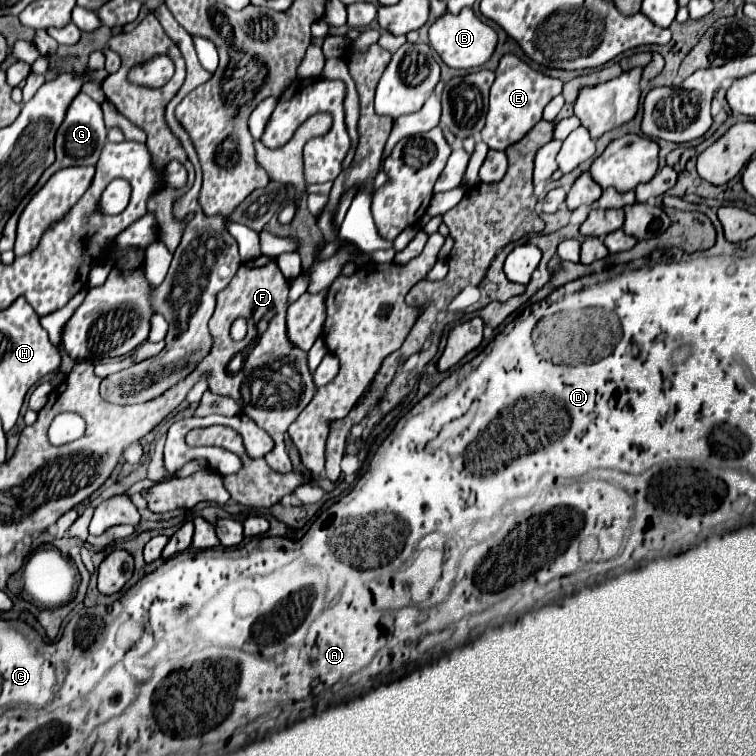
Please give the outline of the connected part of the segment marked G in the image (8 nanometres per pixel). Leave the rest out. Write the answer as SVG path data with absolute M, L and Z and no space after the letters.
M79 93L71 101L63 123L57 129L57 135L55 135L55 163L49 169L45 169L47 173L43 173L43 181L47 181L55 173L55 169L63 169L65 165L95 165L97 157L101 153L101 145L105 145L105 141L107 141L105 137L107 137L107 127L105 127L105 121L103 121L101 105L95 103L89 95Z

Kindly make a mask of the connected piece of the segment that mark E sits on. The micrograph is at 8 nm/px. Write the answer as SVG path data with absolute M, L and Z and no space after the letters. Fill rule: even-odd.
M507 53L499 59L499 65L495 69L495 81L491 85L489 93L489 109L487 109L487 123L481 129L483 141L489 145L489 149L507 149L513 145L513 141L519 141L537 121L541 121L543 107L559 95L563 89L561 79L553 79L541 71L531 69L525 61L519 57Z

